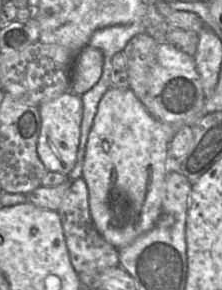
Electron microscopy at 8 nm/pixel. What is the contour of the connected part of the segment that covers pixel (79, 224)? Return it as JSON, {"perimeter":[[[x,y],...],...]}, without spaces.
{"perimeter":[[[84,178],[72,181],[58,210],[72,266],[79,273],[102,273],[119,266],[119,249],[108,243],[96,229],[89,209],[88,187]]]}

